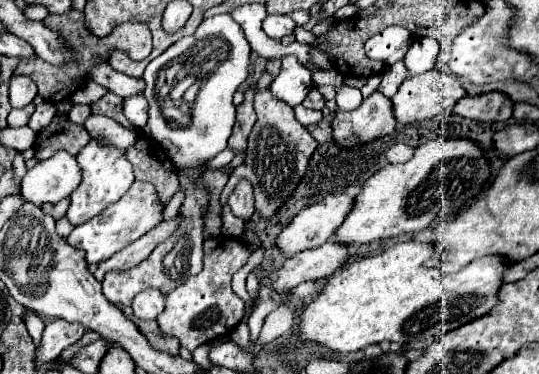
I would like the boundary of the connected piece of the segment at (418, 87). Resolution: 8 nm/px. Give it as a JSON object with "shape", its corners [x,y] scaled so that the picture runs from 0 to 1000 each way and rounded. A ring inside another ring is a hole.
{"shape":[[[798,184],[783,201],[753,211],[727,259],[738,340],[801,318],[824,291],[839,286],[861,254],[861,233],[835,233],[835,201],[824,201],[813,184]]]}

